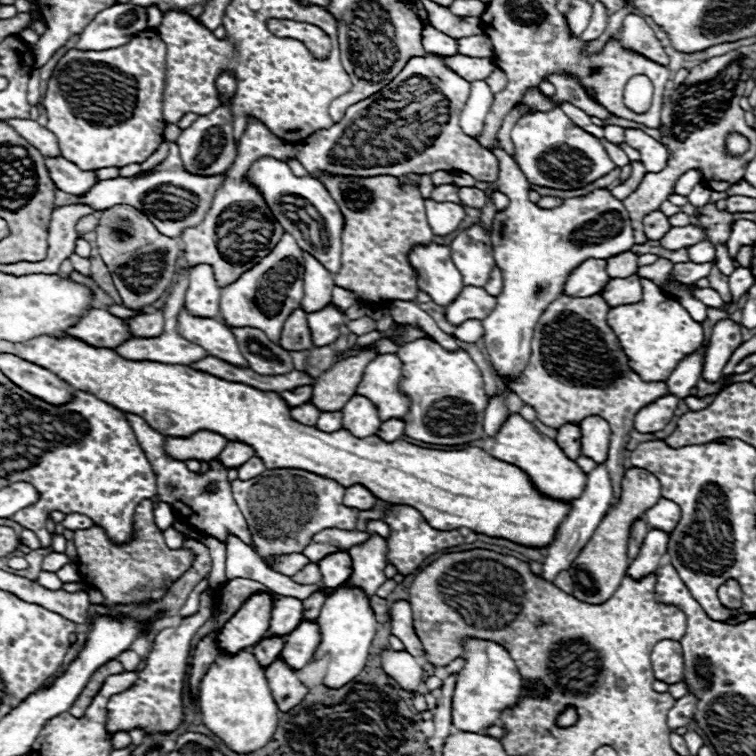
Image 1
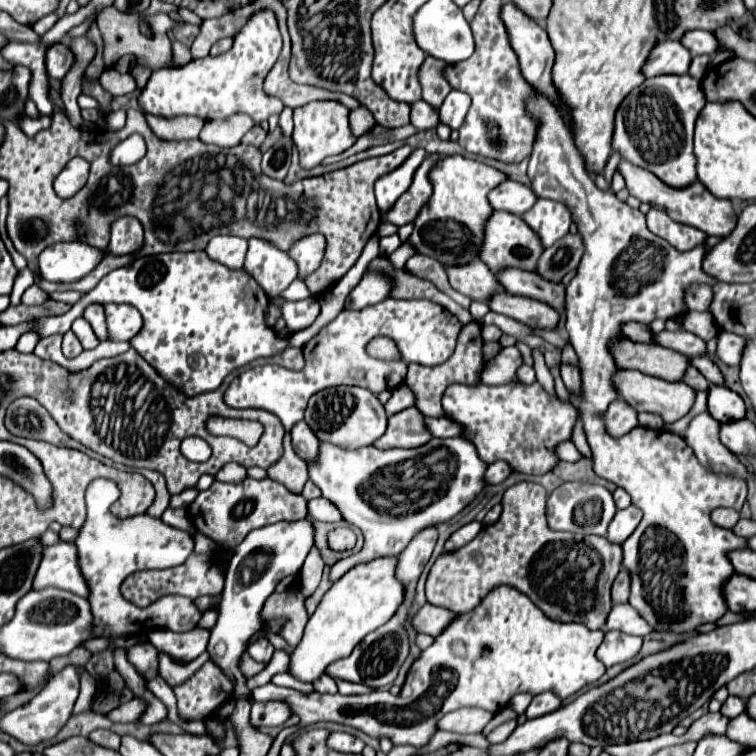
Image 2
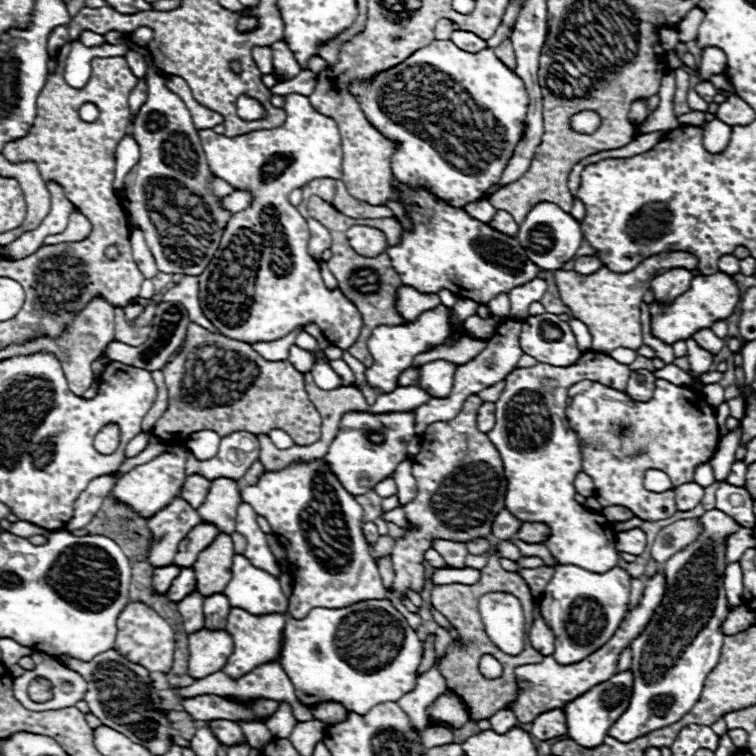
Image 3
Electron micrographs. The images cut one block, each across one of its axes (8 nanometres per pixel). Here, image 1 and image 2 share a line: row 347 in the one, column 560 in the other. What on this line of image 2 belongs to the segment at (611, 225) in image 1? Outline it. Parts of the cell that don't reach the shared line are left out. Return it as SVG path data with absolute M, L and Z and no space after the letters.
M564 482L548 496L546 502L548 526L552 530L606 536L610 522L604 522L604 518L612 518L612 514L616 514L616 504L612 494L604 486L596 486L588 482Z

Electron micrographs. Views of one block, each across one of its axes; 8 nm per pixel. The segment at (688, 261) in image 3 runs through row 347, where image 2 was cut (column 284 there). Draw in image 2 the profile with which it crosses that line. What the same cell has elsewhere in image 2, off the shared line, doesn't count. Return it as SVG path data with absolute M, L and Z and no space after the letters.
M290 588L288 592L274 592L266 600L266 604L260 610L262 622L278 620L282 618L282 630L280 636L288 642L288 646L296 646L302 638L304 626L308 622L308 612L306 612L306 602L304 596L298 588Z

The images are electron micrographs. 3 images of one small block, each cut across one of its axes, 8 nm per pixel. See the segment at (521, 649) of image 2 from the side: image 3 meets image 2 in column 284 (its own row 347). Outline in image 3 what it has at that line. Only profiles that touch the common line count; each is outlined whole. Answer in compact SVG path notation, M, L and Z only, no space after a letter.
M692 338L686 340L688 344L688 362L690 362L690 368L692 368L692 376L698 376L702 372L708 372L710 366L712 366L712 354L706 352L702 346L698 346Z

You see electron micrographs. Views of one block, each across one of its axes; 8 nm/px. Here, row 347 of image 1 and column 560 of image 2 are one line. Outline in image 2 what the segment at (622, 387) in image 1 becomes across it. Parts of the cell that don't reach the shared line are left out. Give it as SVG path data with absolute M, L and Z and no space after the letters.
M518 482L510 486L501 500L502 516L496 524L484 526L482 532L466 546L454 552L442 552L430 568L426 580L426 598L430 604L444 606L456 614L474 610L490 590L498 586L512 586L526 594L546 616L558 622L580 622L590 630L604 628L606 616L612 608L610 586L620 572L622 548L598 536L582 536L574 532L554 532L546 524L546 490L538 482Z

